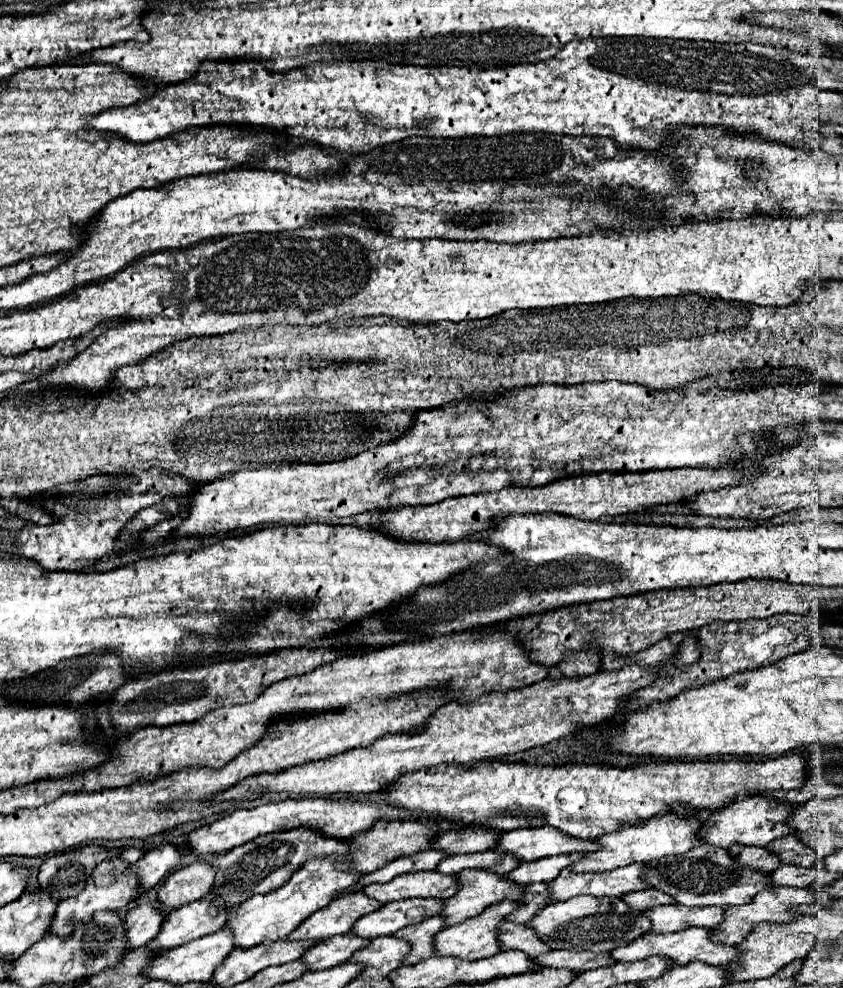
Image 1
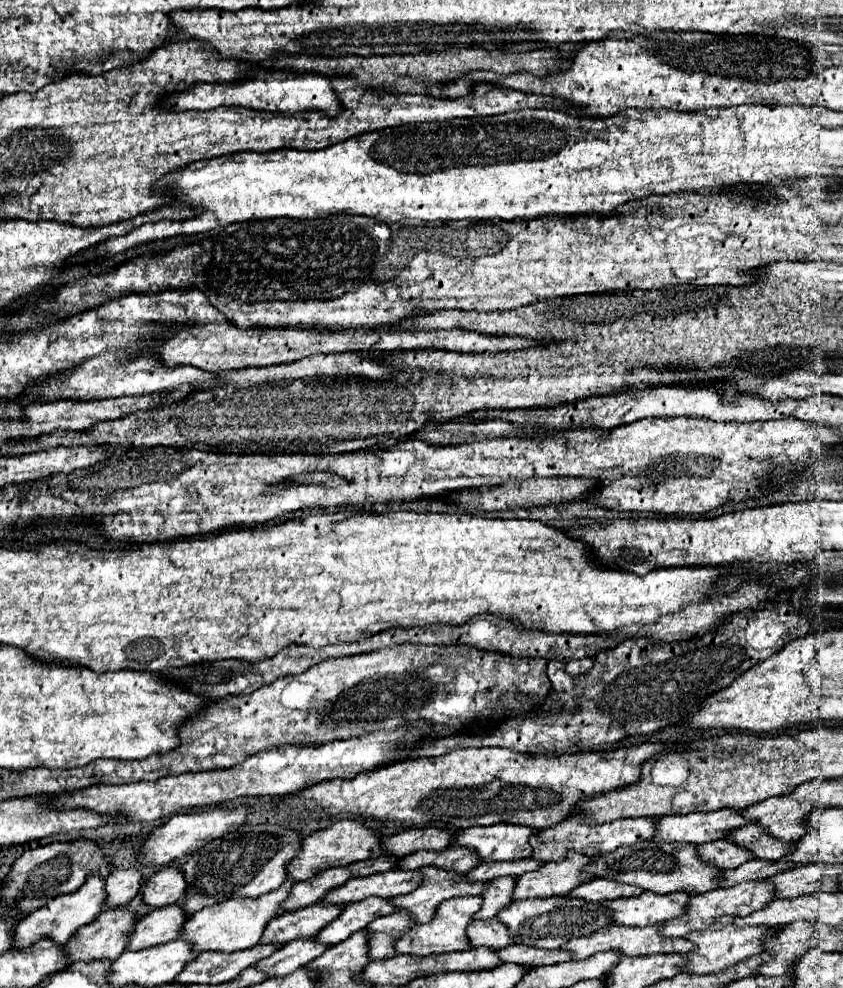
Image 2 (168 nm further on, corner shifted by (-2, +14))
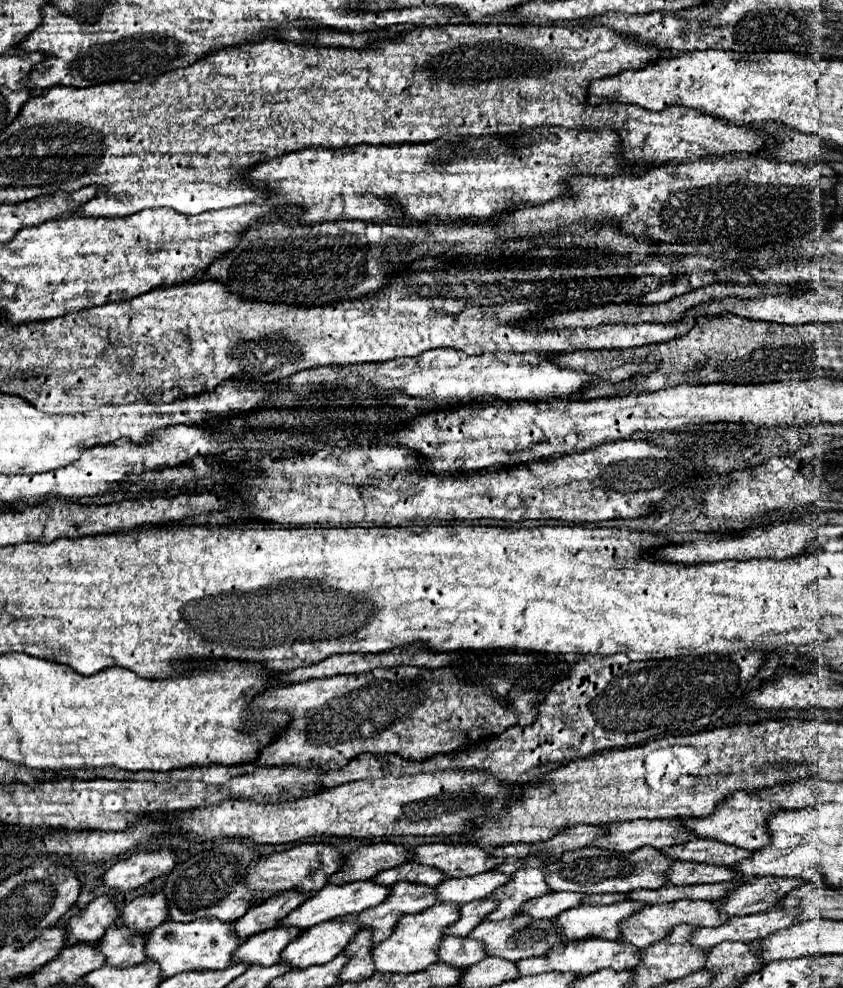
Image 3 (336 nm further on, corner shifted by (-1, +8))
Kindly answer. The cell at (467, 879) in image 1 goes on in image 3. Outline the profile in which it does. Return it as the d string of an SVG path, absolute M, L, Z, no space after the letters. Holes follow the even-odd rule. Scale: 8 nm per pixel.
M399 882L391 886L391 896L383 900L379 906L367 908L365 912L357 916L347 916L339 920L353 920L359 922L365 928L371 928L373 932L373 946L379 946L383 940L387 940L397 924L397 920L403 914L415 914L423 912L425 908L433 906L437 902L435 888L423 886L423 884L411 884L411 882Z

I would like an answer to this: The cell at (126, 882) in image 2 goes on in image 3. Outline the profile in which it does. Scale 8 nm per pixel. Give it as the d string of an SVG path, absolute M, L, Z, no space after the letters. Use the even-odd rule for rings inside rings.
M99 896L87 904L79 914L73 914L67 920L65 940L69 946L77 942L99 942L107 928L117 918L117 906L111 896Z

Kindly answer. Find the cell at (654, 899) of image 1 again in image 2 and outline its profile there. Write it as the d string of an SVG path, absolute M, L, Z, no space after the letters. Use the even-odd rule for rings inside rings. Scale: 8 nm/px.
M594 878L586 886L574 888L568 896L578 896L586 898L592 902L604 902L604 900L618 900L618 898L630 898L630 896L640 896L642 890L640 886L632 884L622 884L616 880L604 880L604 878Z

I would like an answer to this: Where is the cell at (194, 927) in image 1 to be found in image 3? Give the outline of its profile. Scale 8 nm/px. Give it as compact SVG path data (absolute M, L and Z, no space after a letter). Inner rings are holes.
M109 928L97 948L109 966L129 968L145 960L145 936L131 936L127 928Z

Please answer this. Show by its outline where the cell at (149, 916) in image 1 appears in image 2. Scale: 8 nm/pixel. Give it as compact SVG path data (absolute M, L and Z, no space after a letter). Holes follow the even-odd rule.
M128 906L104 910L94 922L82 926L66 944L66 954L72 962L78 960L116 960L126 944L128 934L132 934L132 926L138 922L136 912Z

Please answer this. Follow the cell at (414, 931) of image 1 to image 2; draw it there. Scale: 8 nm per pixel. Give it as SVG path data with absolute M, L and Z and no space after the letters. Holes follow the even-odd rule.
M396 910L390 916L376 918L374 922L368 924L368 930L372 932L370 936L370 956L372 960L382 960L382 958L392 958L396 954L394 942L402 938L408 930L412 930L414 922L408 918L406 910Z

